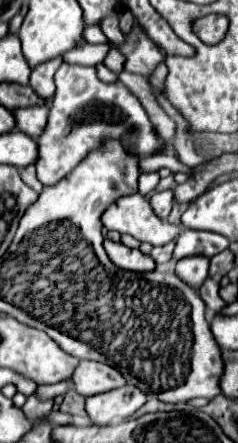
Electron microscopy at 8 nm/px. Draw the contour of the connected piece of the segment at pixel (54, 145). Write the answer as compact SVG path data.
M62 64L56 72L56 94L50 104L48 126L36 138L38 158L34 166L38 180L44 186L60 182L88 156L88 152L100 148L108 138L116 138L122 142L124 150L138 158L164 150L164 142L158 138L144 106L120 80L104 84L98 80L96 68L92 66Z

